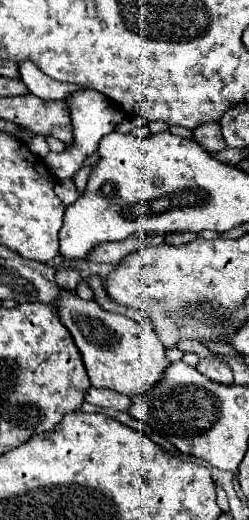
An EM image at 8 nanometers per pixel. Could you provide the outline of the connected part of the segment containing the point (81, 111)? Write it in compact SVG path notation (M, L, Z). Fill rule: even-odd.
M83 90L83 92L71 94L71 96L67 96L67 102L69 102L71 120L73 120L73 142L71 142L71 146L65 150L65 156L67 156L67 158L55 158L55 154L47 154L47 156L45 156L45 164L47 164L49 172L51 172L55 178L59 178L59 180L73 180L75 174L83 168L85 160L95 154L99 140L101 140L103 136L115 132L117 126L119 126L119 124L123 122L123 118L125 118L125 114L123 114L123 110L119 108L119 104L115 104L113 100L107 100L107 96L103 96L101 92L95 92L95 90Z

